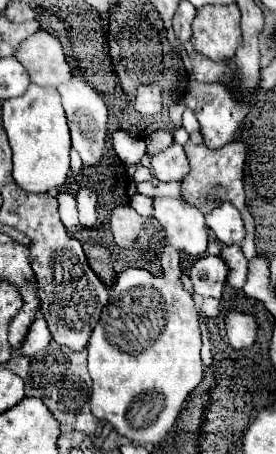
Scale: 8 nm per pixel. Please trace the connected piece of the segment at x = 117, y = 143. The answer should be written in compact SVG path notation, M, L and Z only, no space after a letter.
M125 130L111 132L111 144L123 164L139 164L145 156L145 142L141 138L131 136Z

